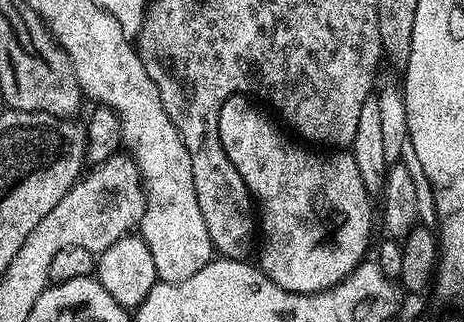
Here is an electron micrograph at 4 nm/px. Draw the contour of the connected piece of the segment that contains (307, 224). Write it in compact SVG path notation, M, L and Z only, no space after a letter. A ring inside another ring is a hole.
M245 94L223 102L223 110L219 110L219 142L223 142L227 158L239 170L242 185L259 205L259 267L283 290L311 294L333 288L366 259L365 251L373 236L374 201L363 186L359 166L355 166L349 150L324 152L292 144L252 102Z

